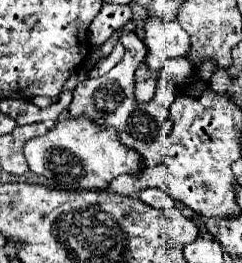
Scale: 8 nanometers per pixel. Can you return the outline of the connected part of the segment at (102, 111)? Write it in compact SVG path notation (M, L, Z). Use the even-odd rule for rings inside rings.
M132 31L122 33L118 41L126 47L124 59L112 71L108 71L104 77L82 81L74 89L74 99L72 99L70 107L68 107L68 115L70 117L86 115L86 117L90 117L92 121L96 121L100 125L116 127L122 143L136 149L146 159L146 167L162 165L164 157L166 157L166 151L164 151L164 147L162 147L162 143L158 139L172 131L170 107L174 103L180 79L172 75L172 69L166 69L162 73L160 81L158 81L158 89L156 89L156 95L152 97L152 101L138 105L136 99L134 99L134 71L144 61L144 43Z

